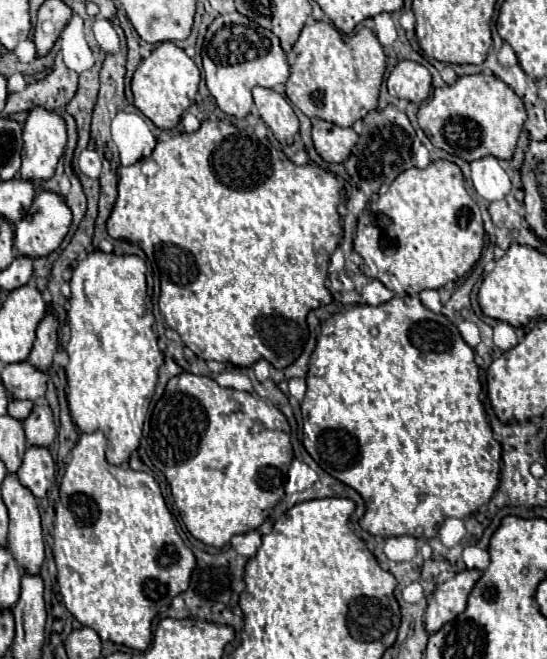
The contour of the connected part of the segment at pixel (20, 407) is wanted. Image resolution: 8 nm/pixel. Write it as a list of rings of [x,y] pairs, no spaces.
[[[9,401],[9,415],[17,421],[25,421],[31,415],[33,403],[31,401]]]

